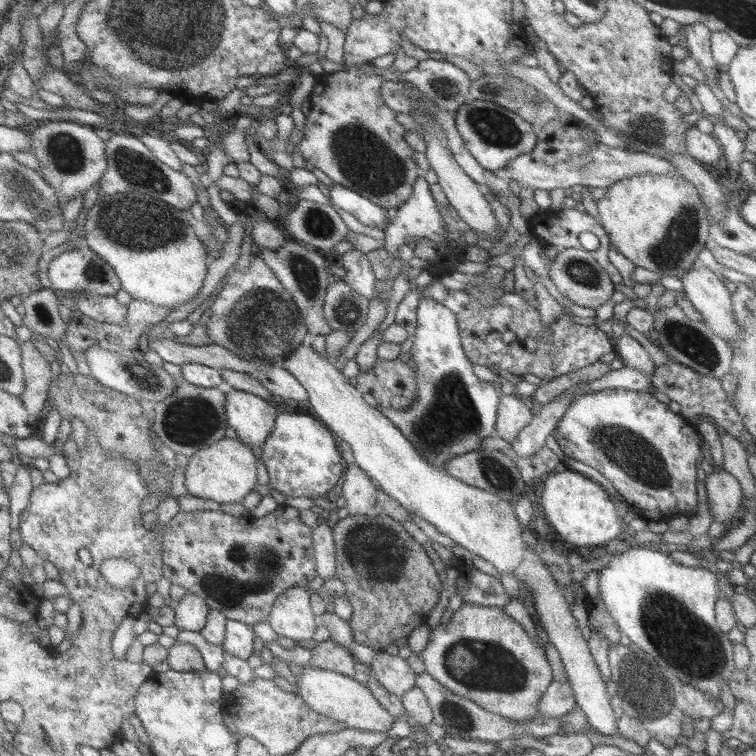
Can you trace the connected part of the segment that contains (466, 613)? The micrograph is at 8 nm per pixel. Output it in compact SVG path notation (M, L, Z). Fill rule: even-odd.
M466 603L454 613L449 623L439 623L429 630L430 641L425 650L419 653L426 664L426 672L456 694L474 700L486 712L508 718L512 722L522 724L538 715L538 701L553 681L543 641L540 640L539 644L532 642L526 630L506 612L502 612L502 608Z

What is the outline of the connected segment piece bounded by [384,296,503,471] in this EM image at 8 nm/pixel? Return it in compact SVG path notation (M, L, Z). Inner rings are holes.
M431 296L425 297L421 300L421 304L418 307L418 327L413 342L414 346L412 347L411 354L416 363L414 369L417 371L418 379L420 379L420 392L418 392L416 405L408 410L385 409L384 411L395 423L397 423L397 426L409 436L410 440L413 440L414 444L417 444L422 455L426 456L426 459L430 460L430 463L434 464L434 467L442 468L442 470L447 471L446 467L448 467L448 463L454 461L454 458L480 450L482 442L487 438L493 437L497 429L497 410L500 408L501 396L503 393L496 390L492 382L483 381L474 376L475 364L473 359L469 357L469 354L466 352L465 346L463 345L462 329L458 315L453 310L450 310L450 307L447 307L445 303L438 302L437 299L434 299Z

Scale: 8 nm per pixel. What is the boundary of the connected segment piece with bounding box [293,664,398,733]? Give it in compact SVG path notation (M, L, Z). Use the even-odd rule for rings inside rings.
M309 664L308 666L304 666L304 673L301 677L298 676L297 678L299 688L294 687L293 691L296 693L298 692L298 694L304 697L309 706L317 710L319 714L337 720L337 723L345 723L348 729L385 733L388 732L388 730L392 730L392 728L398 724L396 718L394 718L389 710L378 700L374 691L356 677L351 677L350 675L342 674L338 671L317 668Z

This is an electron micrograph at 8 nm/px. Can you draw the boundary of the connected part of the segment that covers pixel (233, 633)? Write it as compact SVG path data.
M230 619L227 626L227 637L223 644L227 652L248 660L256 654L258 642L259 638L252 626Z

